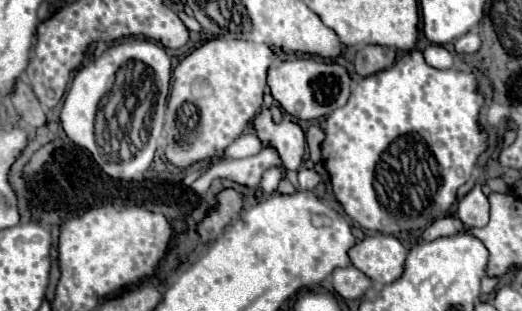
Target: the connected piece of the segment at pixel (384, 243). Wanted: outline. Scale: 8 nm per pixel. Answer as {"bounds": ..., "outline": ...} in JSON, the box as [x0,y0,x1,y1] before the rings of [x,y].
{"bounds":[349,235,407,285],"outline":[[[371,235],[349,249],[349,259],[353,267],[365,273],[371,281],[387,285],[393,283],[403,273],[403,263],[407,249],[391,235]]]}

